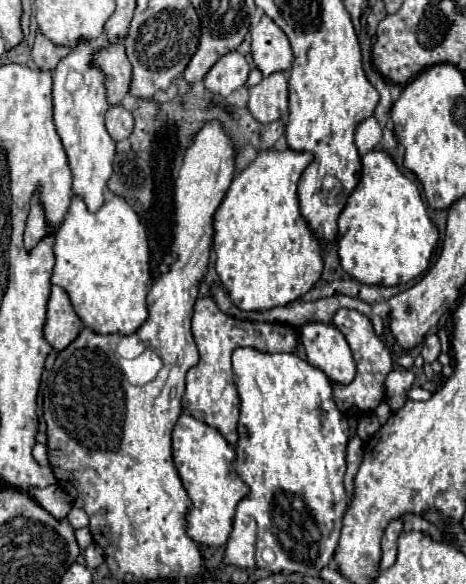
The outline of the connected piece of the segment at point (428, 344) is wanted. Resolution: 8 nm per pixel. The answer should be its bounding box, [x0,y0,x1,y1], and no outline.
[421,333,441,363]

